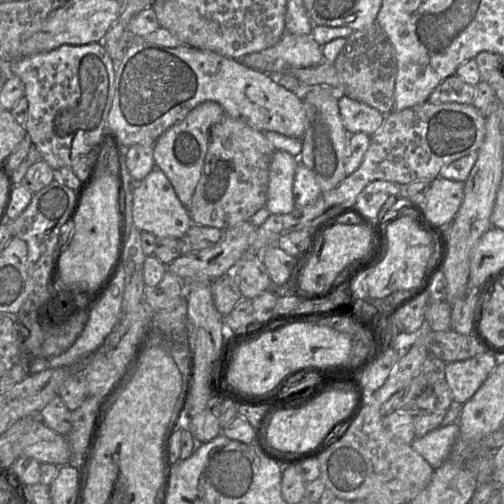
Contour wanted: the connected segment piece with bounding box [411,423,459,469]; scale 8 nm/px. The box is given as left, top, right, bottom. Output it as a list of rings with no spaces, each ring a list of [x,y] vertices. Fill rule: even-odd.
[[[451,423],[416,437],[411,446],[433,469],[437,469],[449,458],[458,435],[458,423]]]

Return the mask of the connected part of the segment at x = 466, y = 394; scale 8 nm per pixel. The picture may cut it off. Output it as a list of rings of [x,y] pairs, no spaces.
[[[485,351],[466,360],[446,363],[445,377],[454,403],[463,405],[467,402],[493,372],[498,361],[499,357]]]

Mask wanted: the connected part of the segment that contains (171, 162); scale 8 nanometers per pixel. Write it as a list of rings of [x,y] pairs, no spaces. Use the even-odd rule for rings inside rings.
[[[205,101],[192,109],[182,121],[166,130],[154,144],[155,168],[164,172],[188,212],[208,151],[210,129],[224,117],[225,112],[218,103]]]

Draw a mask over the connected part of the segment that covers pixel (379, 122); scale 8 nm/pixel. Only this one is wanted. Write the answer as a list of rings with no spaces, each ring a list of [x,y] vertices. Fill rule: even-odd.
[[[347,95],[339,98],[338,106],[343,125],[349,134],[363,132],[372,136],[382,128],[387,115]]]

